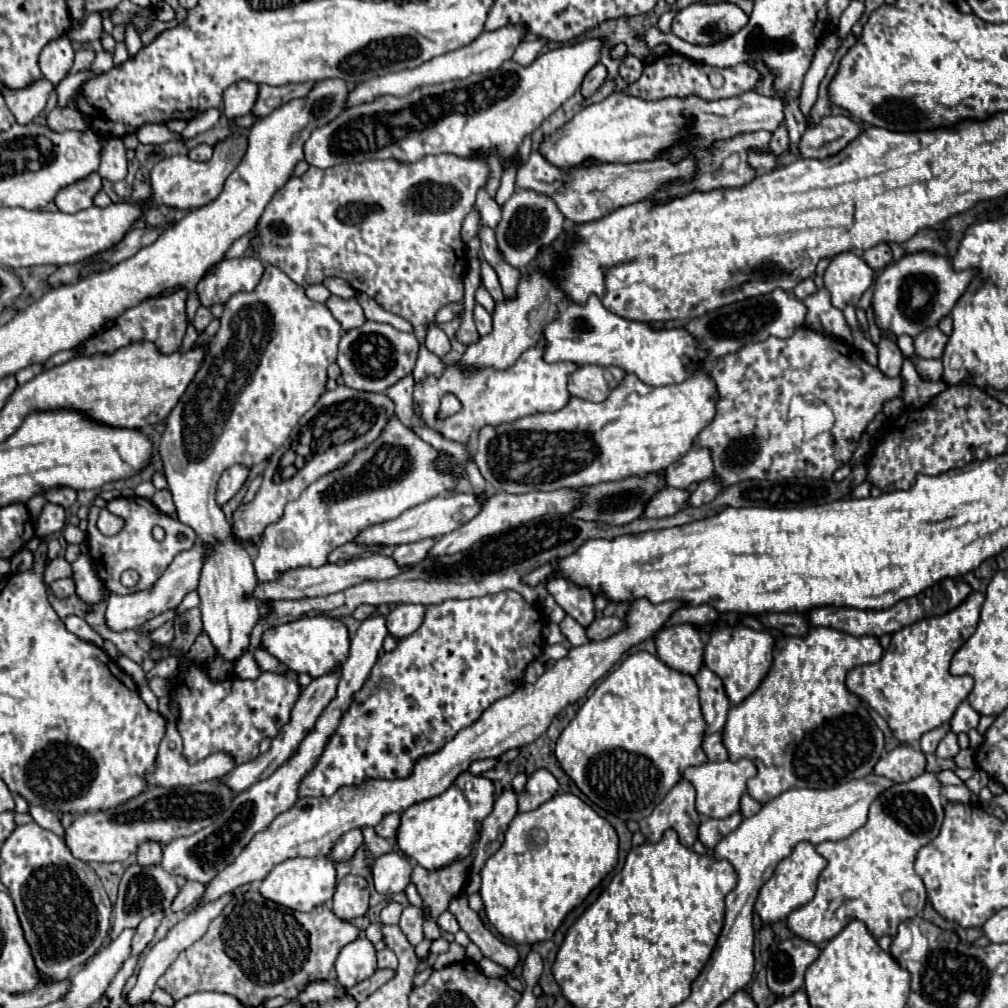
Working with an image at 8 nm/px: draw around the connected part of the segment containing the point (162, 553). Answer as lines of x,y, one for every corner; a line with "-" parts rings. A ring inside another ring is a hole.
118,497
118,499
112,499
106,503
106,509
118,517
124,519
124,527
122,531
118,531
114,537
106,537
98,531
96,527
96,521
98,521
98,513
100,513
100,507
90,507
90,517
88,517
88,545
90,545
90,557
94,561
94,569
98,573
98,577
102,579
102,583
112,591
112,593
118,593
118,595
124,595
124,593
134,593
134,591
140,591
140,589
146,589
150,587
160,575
162,571
172,563
172,559
176,557
176,553
180,551
186,551
186,549
192,549
194,543
196,543
196,533
182,525
178,519
172,519
168,515
164,515
152,501
148,499
142,499
142,497
-
154,525
160,525
166,533
164,541
154,541
152,537
152,527
-
178,533
184,535
184,539
178,541
-
126,569
134,569
138,571
140,575
140,581
134,589
126,589
122,583
120,583
120,575
126,571

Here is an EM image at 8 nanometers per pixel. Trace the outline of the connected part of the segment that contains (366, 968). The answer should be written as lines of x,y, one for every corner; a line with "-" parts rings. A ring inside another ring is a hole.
364,935
348,943
336,959
336,977
338,983
346,989
354,987
354,983
370,979
376,969
376,949

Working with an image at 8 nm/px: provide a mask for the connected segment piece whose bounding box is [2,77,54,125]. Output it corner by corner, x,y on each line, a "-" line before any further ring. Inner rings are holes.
42,77
42,79
32,81
24,89
6,89
4,87
2,95
4,95
12,115
16,117
16,121
20,125
28,125
28,123
32,123
34,117
38,117
44,111
52,91
54,91
54,85
46,77

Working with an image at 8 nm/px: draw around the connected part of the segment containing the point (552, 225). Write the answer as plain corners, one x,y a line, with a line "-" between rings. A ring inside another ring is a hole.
516,191
502,205
502,221
496,225
494,233
496,233
496,247
502,259
516,269
524,269
528,263
536,261
542,247
552,245
564,233
564,215
554,205
554,201
544,193

